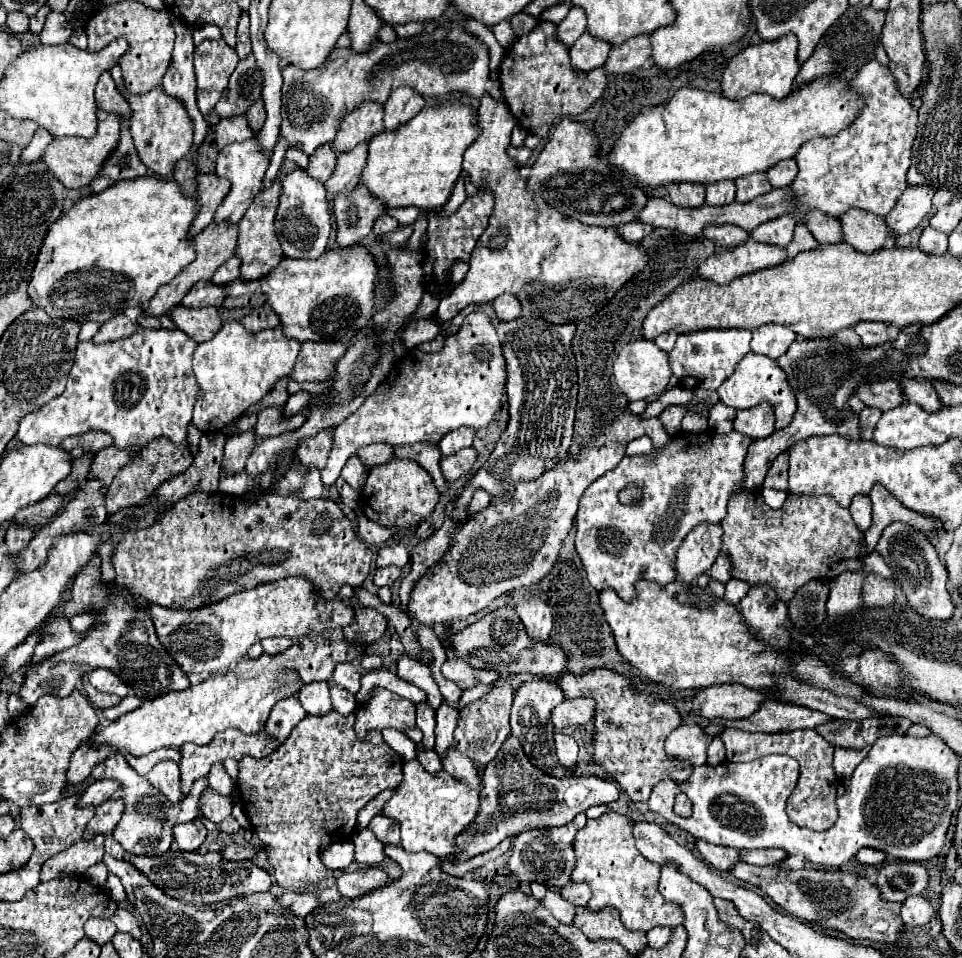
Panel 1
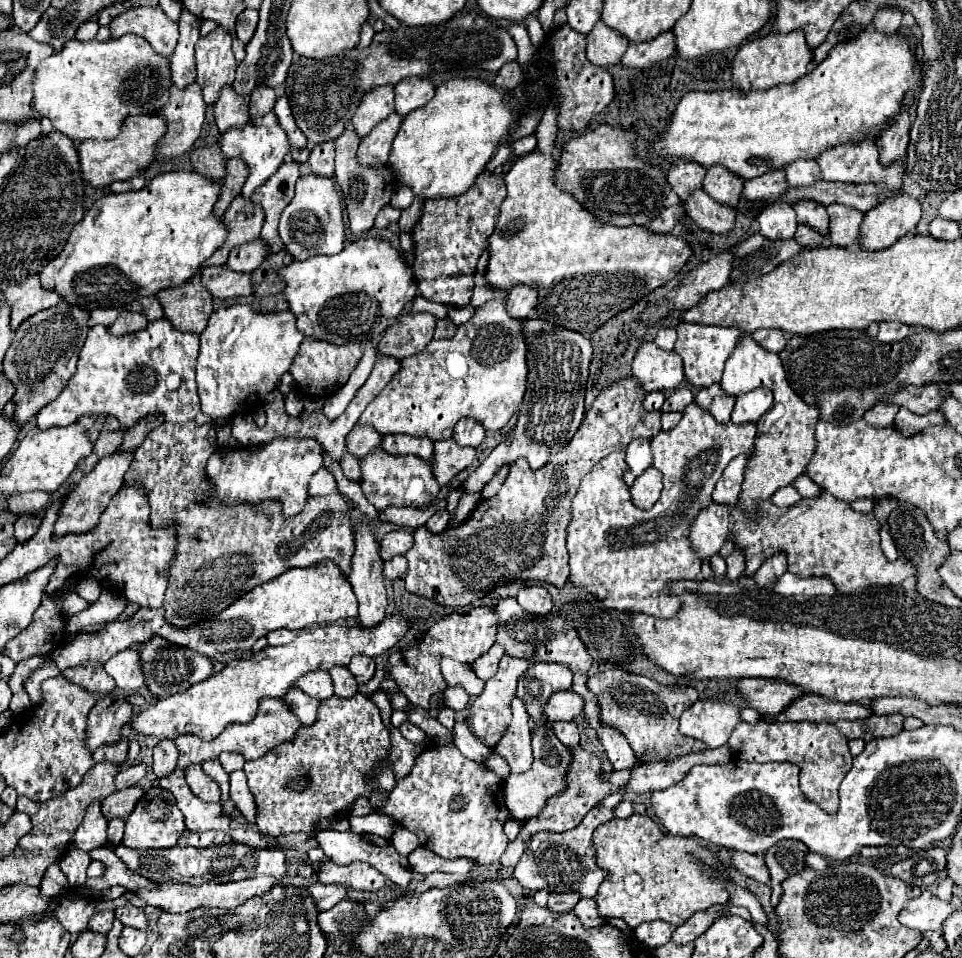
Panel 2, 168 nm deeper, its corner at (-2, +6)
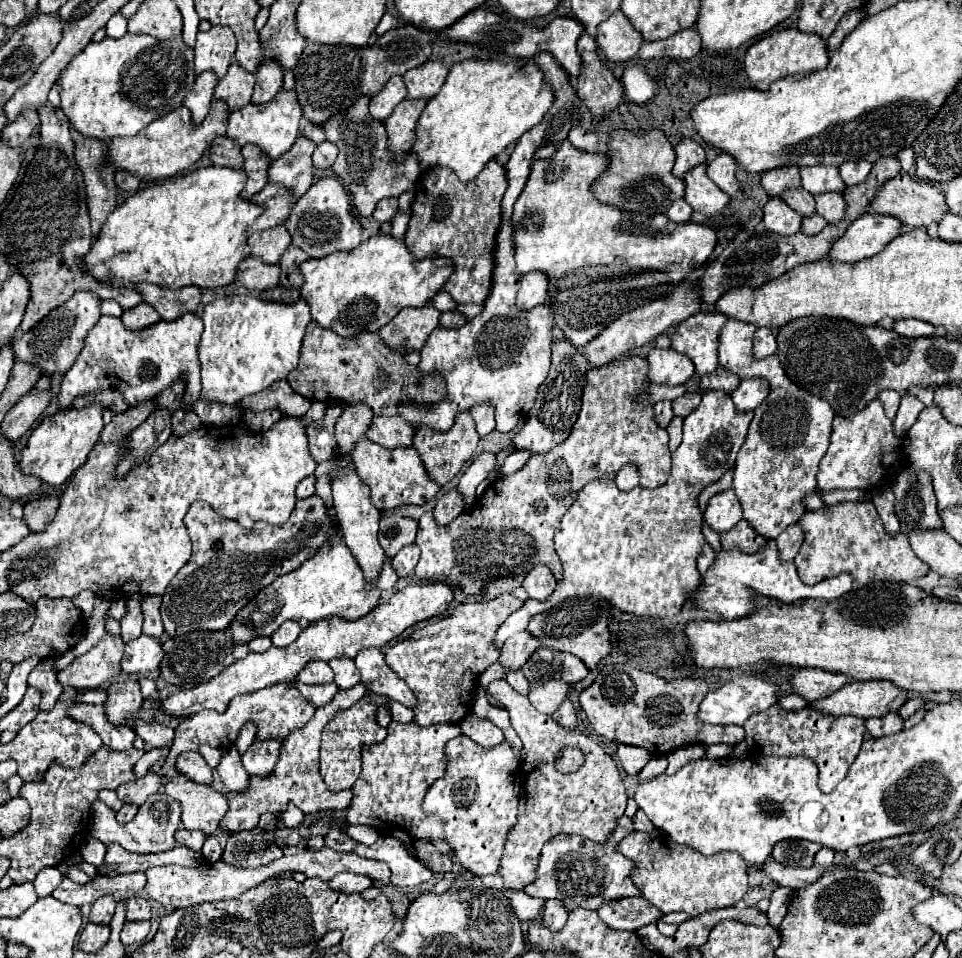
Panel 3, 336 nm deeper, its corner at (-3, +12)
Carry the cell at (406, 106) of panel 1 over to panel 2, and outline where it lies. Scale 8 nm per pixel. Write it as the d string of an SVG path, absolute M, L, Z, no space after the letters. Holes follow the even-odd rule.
M404 78L394 86L396 112L406 116L408 112L424 106L434 96L434 84L428 78Z

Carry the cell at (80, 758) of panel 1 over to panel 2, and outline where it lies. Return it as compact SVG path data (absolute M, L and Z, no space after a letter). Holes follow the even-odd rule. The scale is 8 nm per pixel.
M112 692L100 698L88 714L86 748L90 752L106 744L116 744L120 740L120 728L130 720L132 706L124 700L122 692Z

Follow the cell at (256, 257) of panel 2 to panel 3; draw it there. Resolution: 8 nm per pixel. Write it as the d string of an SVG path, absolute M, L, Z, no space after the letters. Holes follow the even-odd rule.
M275 226L271 230L251 234L249 244L253 256L267 260L267 264L277 264L291 244L291 234L285 226Z

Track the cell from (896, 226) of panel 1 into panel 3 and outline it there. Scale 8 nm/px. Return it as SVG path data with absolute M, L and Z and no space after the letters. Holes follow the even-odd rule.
M867 214L855 220L845 234L835 240L831 250L827 252L827 260L831 262L859 262L881 252L899 232L901 220L883 214Z

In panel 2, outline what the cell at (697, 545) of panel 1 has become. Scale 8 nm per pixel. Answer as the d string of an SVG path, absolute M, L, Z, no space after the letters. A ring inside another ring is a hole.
M710 504L690 524L690 546L700 560L708 560L718 554L728 540L730 530L730 506Z

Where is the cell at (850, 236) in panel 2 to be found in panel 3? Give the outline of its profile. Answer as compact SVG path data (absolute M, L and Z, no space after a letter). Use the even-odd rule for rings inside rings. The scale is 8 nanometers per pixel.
M829 192L829 194L817 194L815 196L815 210L829 224L835 224L835 220L841 220L845 208L847 208L847 204L845 204L845 200L843 200L841 194Z

